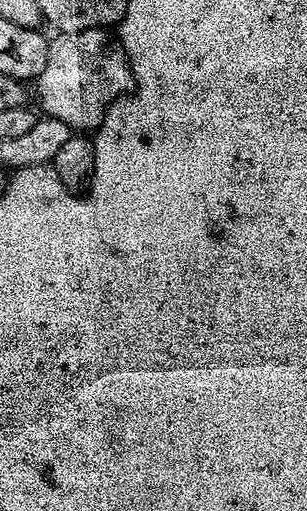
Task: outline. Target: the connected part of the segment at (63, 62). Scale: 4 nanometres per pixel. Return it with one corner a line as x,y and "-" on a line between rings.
88,28
82,32
62,32
60,34
54,35
52,39
49,40
49,53
47,54
47,66
43,66
43,70
35,78
35,85
37,84
37,92
35,88
35,96
41,99
40,111
44,113
45,116
54,116
59,118
59,122
67,122
67,126
71,130
76,130
81,134
92,133
98,126
103,122
103,118
107,114
109,107
117,101
121,96
124,96
133,91
135,85
133,82
133,71
129,65
129,60
125,57
125,51
121,49
120,43
116,39
113,40
108,36
108,31
105,28

